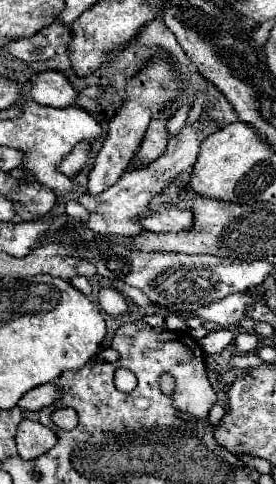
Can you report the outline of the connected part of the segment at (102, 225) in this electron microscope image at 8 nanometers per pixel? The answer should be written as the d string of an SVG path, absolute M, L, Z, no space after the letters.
M201 115L201 119L187 127L181 129L181 133L177 133L175 137L169 139L169 147L167 151L155 159L149 167L145 169L139 169L139 171L125 171L121 175L121 179L105 189L103 193L99 195L77 195L77 201L87 207L89 211L89 221L85 223L91 231L95 233L109 233L109 235L121 235L121 237L135 237L141 233L139 225L133 223L135 215L139 215L139 211L143 211L143 207L147 207L147 199L151 199L151 195L155 195L155 191L159 191L159 187L163 187L163 183L167 183L167 179L173 179L177 177L181 171L189 169L195 161L197 161L197 155L199 155L199 143L209 137L211 133L215 133L219 129L217 121L209 119L207 115Z

